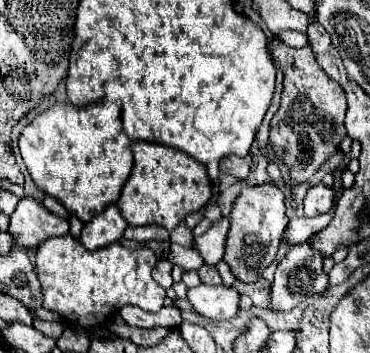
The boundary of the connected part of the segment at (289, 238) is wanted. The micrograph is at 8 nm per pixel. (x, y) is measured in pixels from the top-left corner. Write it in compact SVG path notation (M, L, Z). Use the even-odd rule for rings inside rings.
M328 211L326 215L314 217L314 219L310 219L310 217L292 217L288 227L286 227L286 233L282 235L282 241L280 241L280 247L278 247L278 253L276 253L276 261L282 261L288 247L300 245L302 241L308 241L318 229L328 225L330 219L332 219L332 211Z

